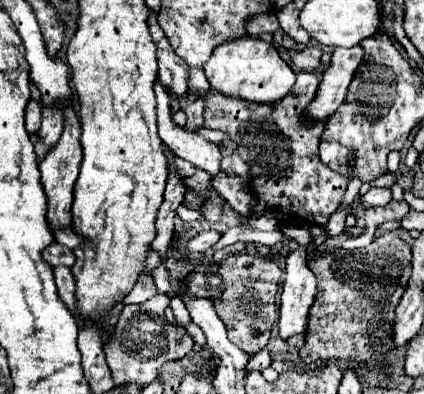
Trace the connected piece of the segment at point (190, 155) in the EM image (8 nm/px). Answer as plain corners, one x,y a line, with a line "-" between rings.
155,86
155,98
157,98
157,124
159,124
159,136
161,140
183,160
191,162
197,168
203,168
209,174
217,174
219,172
219,164
221,164
221,152
219,148
205,140
195,132
187,132
185,128
179,128
169,112
169,94
167,90

